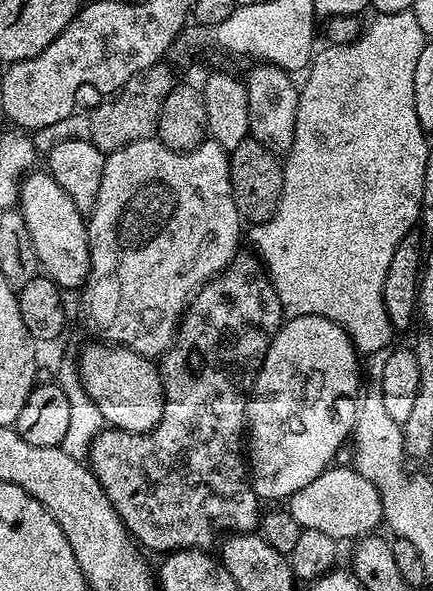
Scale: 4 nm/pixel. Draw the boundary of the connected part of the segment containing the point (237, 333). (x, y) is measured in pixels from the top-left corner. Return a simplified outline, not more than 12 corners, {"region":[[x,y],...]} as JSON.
{"region":[[264,264],[198,289],[150,433],[87,464],[138,546],[252,533],[247,398],[282,324]]}

